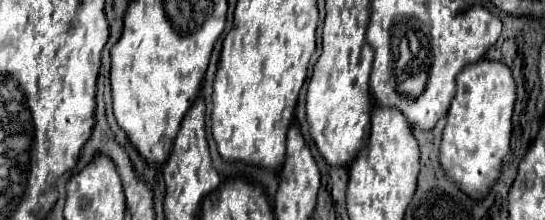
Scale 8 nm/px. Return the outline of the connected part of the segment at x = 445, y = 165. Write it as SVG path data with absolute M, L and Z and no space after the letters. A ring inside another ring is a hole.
M479 60L457 76L457 92L447 112L439 162L443 172L471 198L485 198L497 182L503 158L509 152L511 116L515 106L515 80L503 62Z

